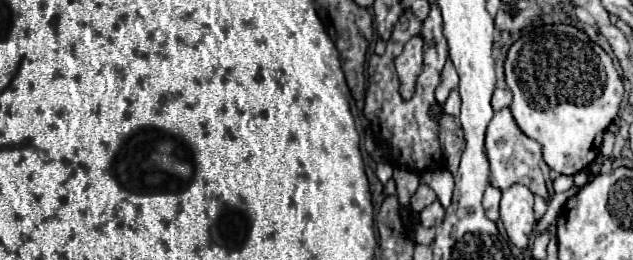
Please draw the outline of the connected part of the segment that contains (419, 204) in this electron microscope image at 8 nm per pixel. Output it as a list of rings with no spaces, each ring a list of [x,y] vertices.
[[[420,184],[418,190],[416,190],[416,194],[414,194],[412,200],[410,200],[410,206],[412,206],[412,210],[418,214],[422,208],[426,208],[428,204],[432,204],[434,200],[436,200],[434,190],[432,190],[430,186],[426,186],[426,184]]]

